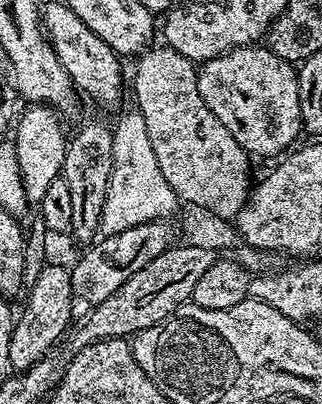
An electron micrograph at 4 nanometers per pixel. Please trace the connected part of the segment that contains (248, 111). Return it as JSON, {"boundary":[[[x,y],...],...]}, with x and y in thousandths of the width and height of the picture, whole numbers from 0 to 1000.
{"boundary":[[[829,114],[730,116],[705,134],[661,141],[627,158],[612,183],[612,220],[624,220],[624,250],[637,250],[637,260],[661,270],[661,290],[674,290],[674,300],[686,300],[686,309],[699,309],[699,319],[711,319],[711,329],[724,329],[724,339],[736,339],[742,356],[783,386],[876,386],[907,361],[901,354],[935,334],[941,292],[929,248],[925,173],[873,141],[860,141],[860,131],[848,131]]]}

